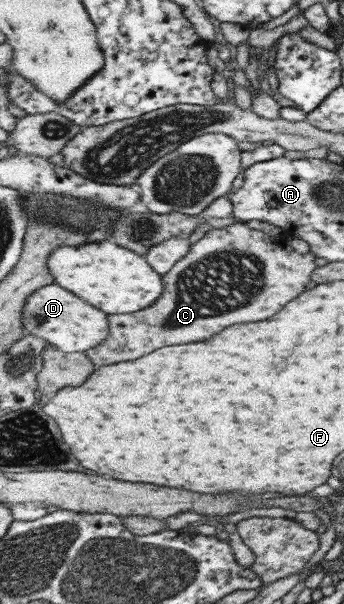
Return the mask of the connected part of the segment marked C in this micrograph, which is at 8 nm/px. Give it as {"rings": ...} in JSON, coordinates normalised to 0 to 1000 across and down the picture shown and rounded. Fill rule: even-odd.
{"rings":[[[712,368],[657,377],[610,379],[555,407],[547,424],[535,424],[474,457],[480,483],[471,490],[442,507],[401,518],[323,520],[320,556],[250,584],[282,608],[314,606],[314,603],[413,593],[477,573],[605,563],[674,536],[791,526],[887,482],[890,470],[904,464],[904,454],[924,444],[919,427],[924,425],[904,416],[890,421],[869,419],[843,401],[826,402],[805,394],[785,396],[762,381],[730,381]]]}

